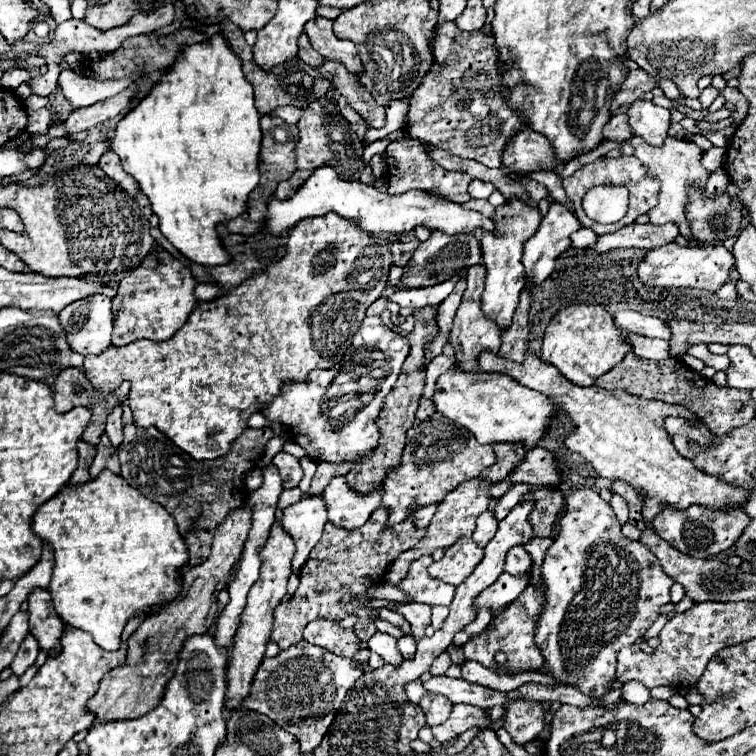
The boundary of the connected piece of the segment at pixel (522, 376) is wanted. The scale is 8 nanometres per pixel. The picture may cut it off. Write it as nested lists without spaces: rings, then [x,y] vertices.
[[[526,350],[526,360],[522,364],[502,360],[502,356],[494,352],[484,352],[484,356],[478,358],[478,368],[482,372],[504,372],[526,388],[542,392],[548,400],[562,408],[570,418],[570,432],[564,436],[564,446],[570,452],[582,454],[600,476],[608,480],[622,478],[634,488],[642,488],[646,494],[644,518],[648,524],[658,514],[660,504],[674,508],[688,508],[690,504],[728,508],[740,504],[746,496],[742,488],[724,484],[716,476],[706,476],[696,470],[690,460],[676,452],[668,432],[662,428],[662,420],[666,416],[682,416],[694,422],[696,416],[682,406],[672,406],[660,400],[642,400],[638,396],[630,396],[628,392],[606,392],[598,386],[576,386],[566,380],[558,368],[542,362],[530,350]]]

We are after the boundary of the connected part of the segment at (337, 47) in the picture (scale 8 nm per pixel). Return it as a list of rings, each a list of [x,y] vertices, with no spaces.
[[[316,16],[304,26],[304,32],[308,34],[312,48],[318,50],[324,58],[342,62],[356,80],[362,78],[362,64],[356,54],[356,46],[352,42],[346,42],[334,36],[332,20]]]

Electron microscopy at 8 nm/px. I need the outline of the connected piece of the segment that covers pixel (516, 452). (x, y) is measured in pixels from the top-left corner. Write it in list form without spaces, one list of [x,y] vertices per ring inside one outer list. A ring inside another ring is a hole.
[[[498,442],[494,444],[494,452],[496,452],[496,462],[486,468],[482,472],[484,478],[492,480],[494,484],[502,482],[514,468],[516,464],[524,458],[526,448],[522,448],[522,444],[506,444],[506,442]]]

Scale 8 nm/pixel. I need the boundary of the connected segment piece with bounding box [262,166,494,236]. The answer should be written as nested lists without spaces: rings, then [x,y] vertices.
[[[318,166],[312,176],[286,200],[278,200],[276,196],[270,196],[270,202],[266,204],[266,224],[262,232],[274,232],[274,236],[280,236],[282,232],[290,230],[296,222],[310,218],[310,216],[324,216],[328,212],[336,212],[344,218],[360,220],[360,228],[368,230],[370,234],[380,234],[380,232],[408,232],[420,224],[428,226],[430,230],[442,230],[446,234],[456,234],[456,232],[476,232],[478,228],[482,230],[494,230],[492,220],[482,216],[480,212],[466,210],[460,204],[454,202],[444,202],[438,200],[422,190],[408,190],[404,194],[384,194],[378,192],[374,186],[364,184],[360,180],[344,180],[332,166]]]

